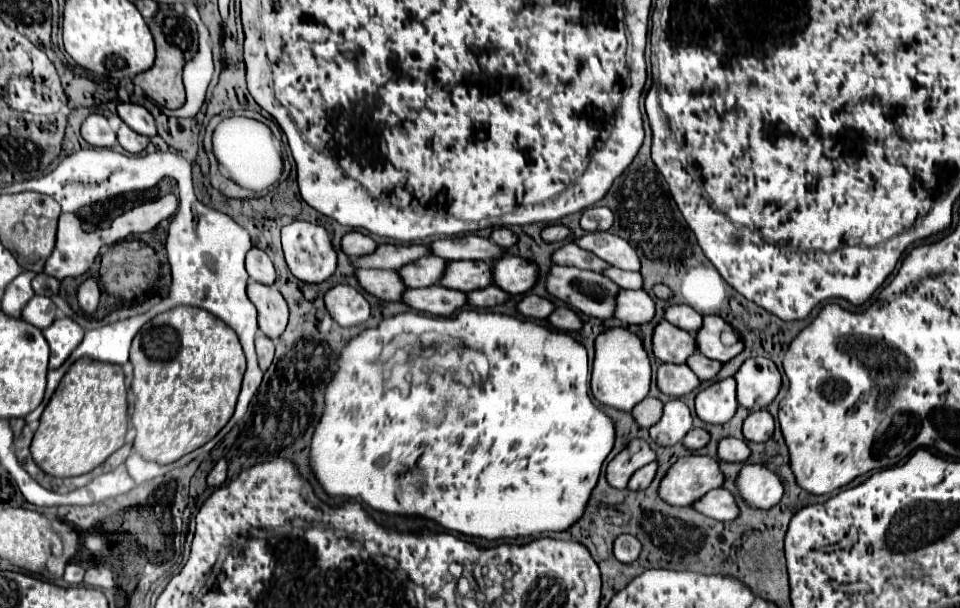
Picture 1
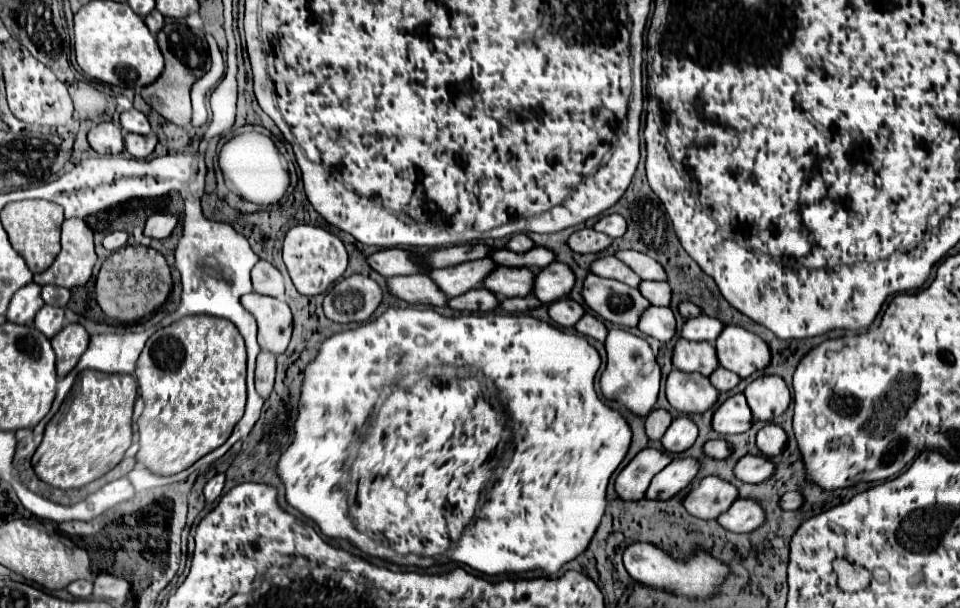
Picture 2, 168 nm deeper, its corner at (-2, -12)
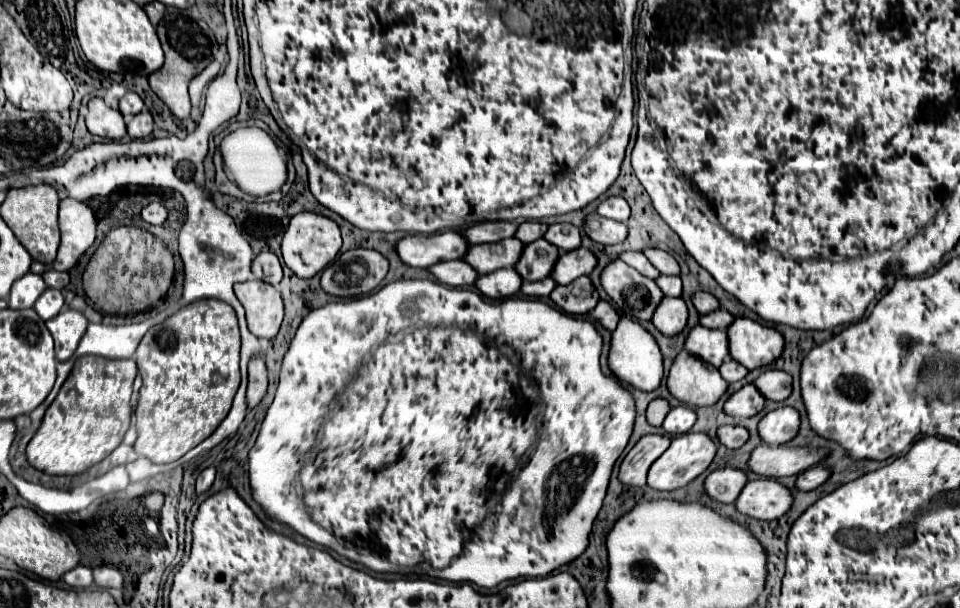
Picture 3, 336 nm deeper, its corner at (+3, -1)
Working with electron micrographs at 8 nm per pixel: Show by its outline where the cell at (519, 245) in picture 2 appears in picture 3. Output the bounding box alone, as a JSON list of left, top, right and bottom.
[515,222,549,244]

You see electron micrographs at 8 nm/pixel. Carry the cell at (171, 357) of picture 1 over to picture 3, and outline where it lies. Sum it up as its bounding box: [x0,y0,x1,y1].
[135,298,241,464]

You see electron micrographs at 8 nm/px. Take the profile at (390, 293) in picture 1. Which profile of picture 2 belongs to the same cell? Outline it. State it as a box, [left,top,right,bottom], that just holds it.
[386,275,446,307]

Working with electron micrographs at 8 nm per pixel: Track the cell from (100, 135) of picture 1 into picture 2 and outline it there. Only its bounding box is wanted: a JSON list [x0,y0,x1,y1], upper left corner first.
[88,123,124,155]

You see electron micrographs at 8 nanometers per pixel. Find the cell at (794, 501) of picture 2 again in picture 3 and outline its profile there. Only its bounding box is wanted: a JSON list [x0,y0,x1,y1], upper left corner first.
[797,466,831,490]

